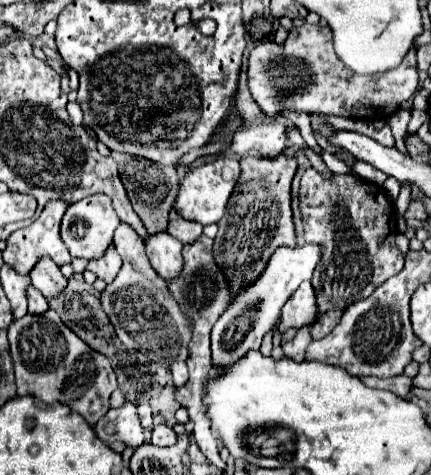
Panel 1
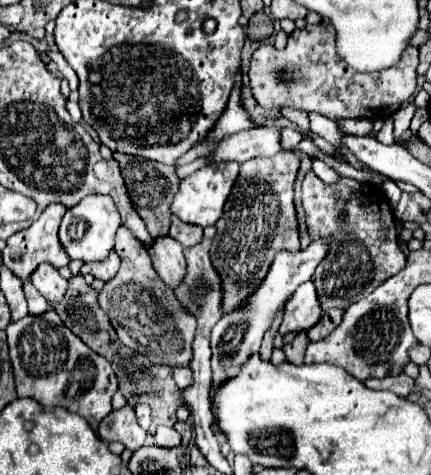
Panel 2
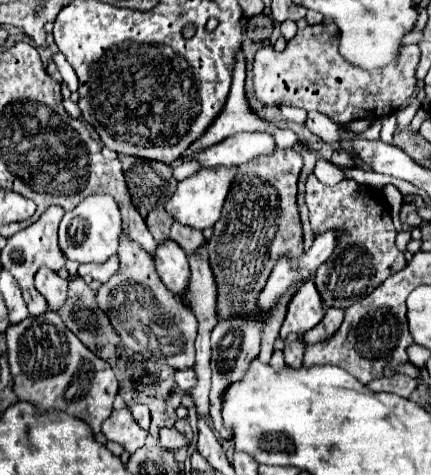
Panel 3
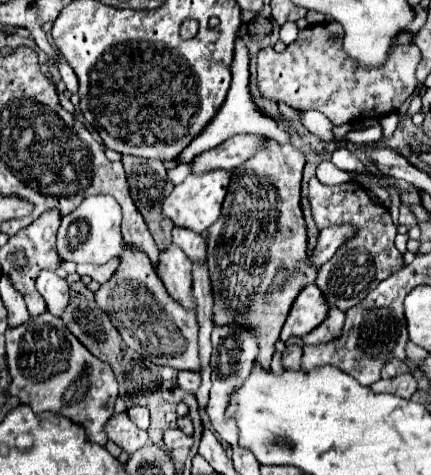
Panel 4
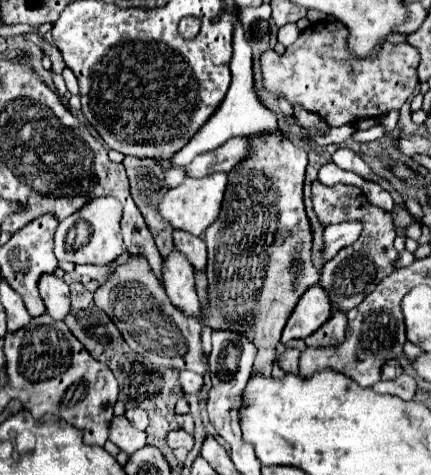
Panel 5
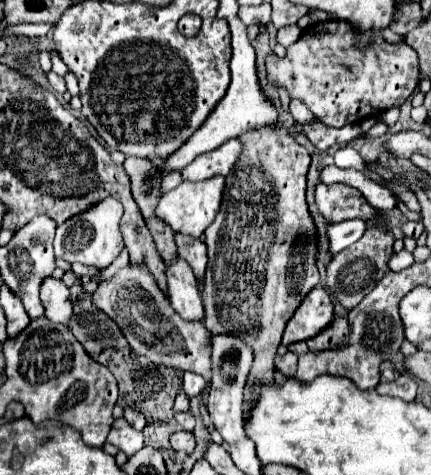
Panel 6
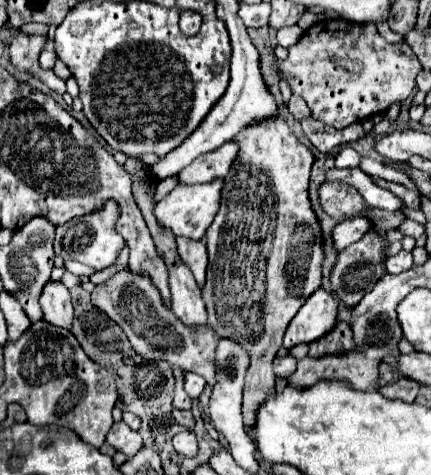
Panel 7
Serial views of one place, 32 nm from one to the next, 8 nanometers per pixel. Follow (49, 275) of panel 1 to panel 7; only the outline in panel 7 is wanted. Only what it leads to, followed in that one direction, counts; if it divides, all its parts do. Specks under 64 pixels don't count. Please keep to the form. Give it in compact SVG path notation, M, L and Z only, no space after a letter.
M48 282L44 286L44 292L40 296L40 306L44 312L44 320L48 324L60 326L70 330L72 328L72 302L70 302L70 292L62 282Z

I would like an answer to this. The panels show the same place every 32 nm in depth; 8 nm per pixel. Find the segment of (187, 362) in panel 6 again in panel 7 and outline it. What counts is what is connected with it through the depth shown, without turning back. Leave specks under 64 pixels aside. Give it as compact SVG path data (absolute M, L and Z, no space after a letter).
M130 270L116 272L110 280L96 286L92 292L92 304L106 312L128 336L134 350L148 360L162 360L176 364L186 372L196 372L206 378L210 386L216 386L216 346L220 336L208 332L208 328L196 328L192 332L186 324L176 320L170 308L160 304L160 294L142 276L132 276Z

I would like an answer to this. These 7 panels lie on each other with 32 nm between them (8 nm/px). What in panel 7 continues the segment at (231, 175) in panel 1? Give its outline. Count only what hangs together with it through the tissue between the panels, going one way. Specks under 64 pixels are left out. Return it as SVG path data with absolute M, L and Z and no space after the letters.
M214 180L214 182L206 182L206 184L178 184L164 200L160 200L154 208L154 216L156 222L162 228L168 228L176 238L184 236L184 238L192 238L192 240L202 240L208 224L212 224L214 216L216 216L216 208L220 206L220 188L222 188L222 180Z

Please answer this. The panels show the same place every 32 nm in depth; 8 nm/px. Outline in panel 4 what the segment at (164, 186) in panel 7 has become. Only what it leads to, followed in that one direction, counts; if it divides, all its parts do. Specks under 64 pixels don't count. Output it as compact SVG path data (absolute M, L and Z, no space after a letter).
M175 161L163 162L165 168L168 170L168 179L178 185L192 173L192 164L176 164Z

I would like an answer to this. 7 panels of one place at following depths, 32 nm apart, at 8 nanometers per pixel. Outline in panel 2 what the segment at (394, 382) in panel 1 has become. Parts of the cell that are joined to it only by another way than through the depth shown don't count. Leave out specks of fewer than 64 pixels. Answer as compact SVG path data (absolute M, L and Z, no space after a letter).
M396 374L396 376L386 376L386 378L372 378L366 380L366 386L372 390L390 390L402 398L406 398L414 390L414 378L406 374Z

